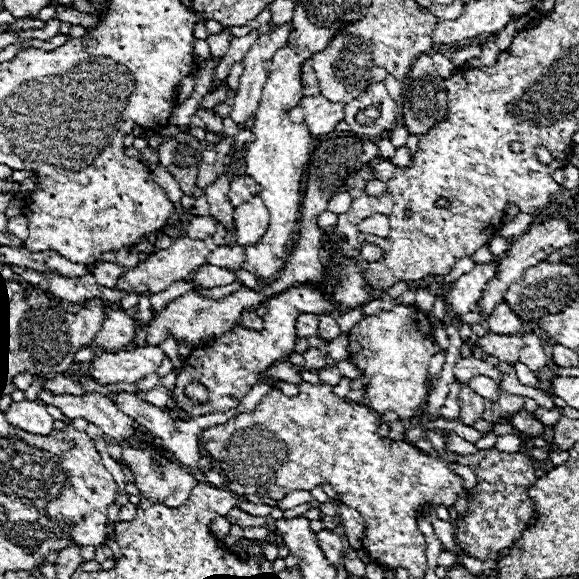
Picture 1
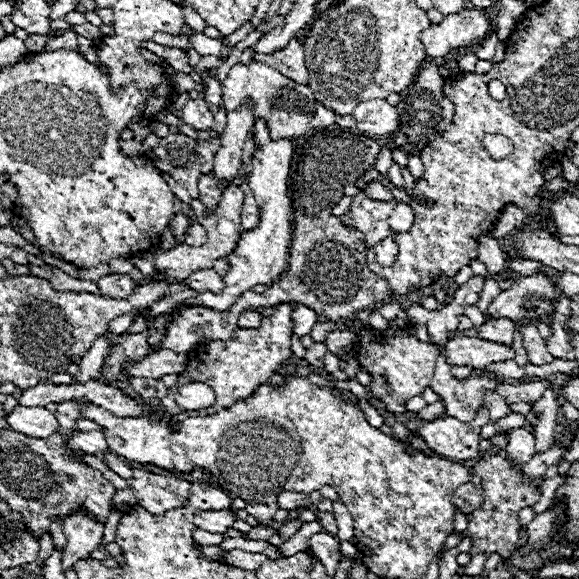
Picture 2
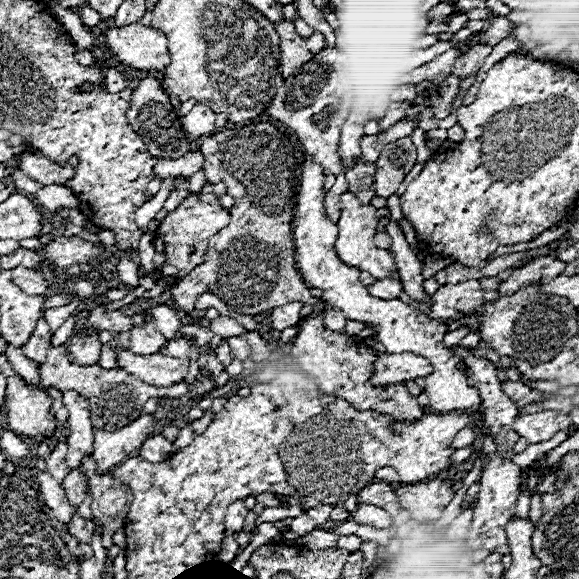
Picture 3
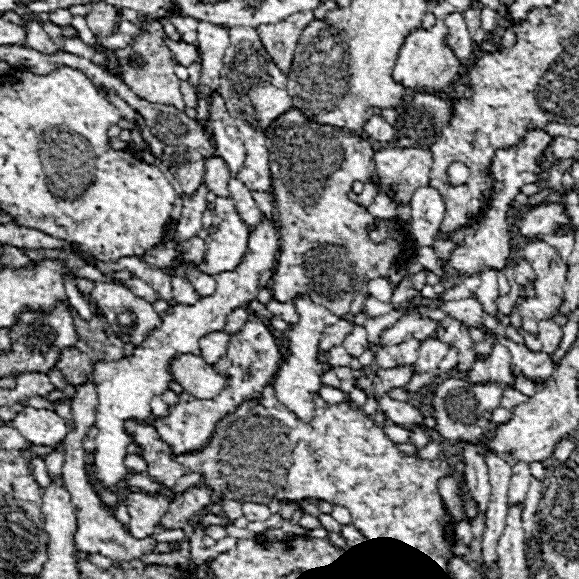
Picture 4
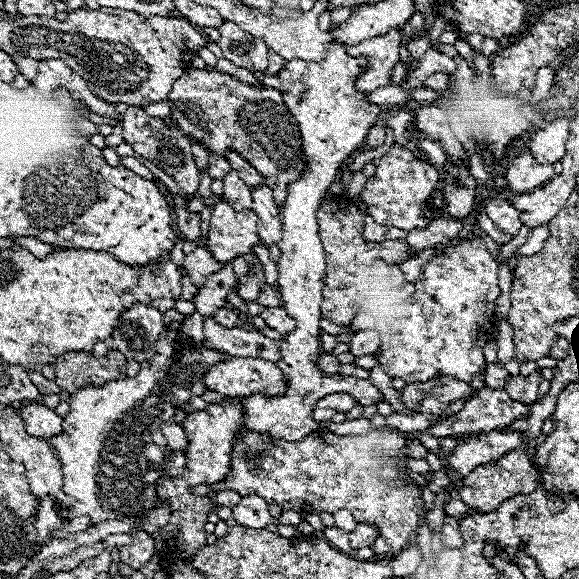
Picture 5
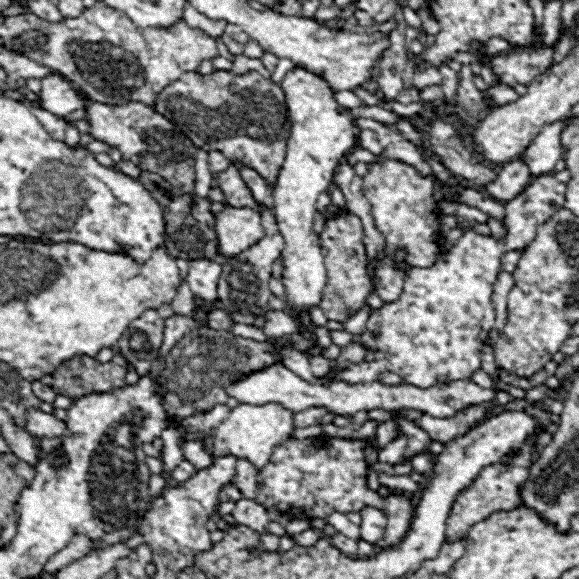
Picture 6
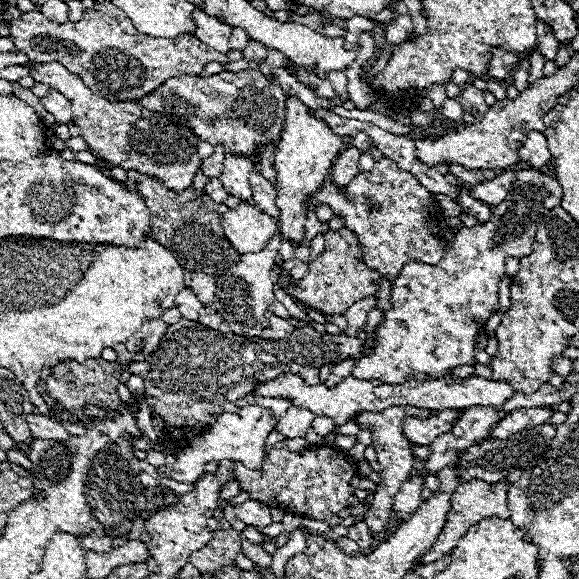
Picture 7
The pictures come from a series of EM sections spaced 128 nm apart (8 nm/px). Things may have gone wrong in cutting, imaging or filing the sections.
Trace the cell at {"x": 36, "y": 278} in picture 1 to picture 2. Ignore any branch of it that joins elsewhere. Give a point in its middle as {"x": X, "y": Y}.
{"x": 12, "y": 270}

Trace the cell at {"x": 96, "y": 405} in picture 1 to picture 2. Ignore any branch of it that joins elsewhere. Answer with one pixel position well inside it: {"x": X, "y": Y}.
{"x": 293, "y": 438}

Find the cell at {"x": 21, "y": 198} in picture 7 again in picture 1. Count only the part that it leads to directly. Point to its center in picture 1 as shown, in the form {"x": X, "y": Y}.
{"x": 47, "y": 112}

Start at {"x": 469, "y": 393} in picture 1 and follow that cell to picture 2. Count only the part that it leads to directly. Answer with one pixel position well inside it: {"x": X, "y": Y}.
{"x": 447, "y": 436}

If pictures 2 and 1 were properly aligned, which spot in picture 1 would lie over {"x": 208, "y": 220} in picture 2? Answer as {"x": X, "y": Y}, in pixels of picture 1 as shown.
{"x": 208, "y": 220}

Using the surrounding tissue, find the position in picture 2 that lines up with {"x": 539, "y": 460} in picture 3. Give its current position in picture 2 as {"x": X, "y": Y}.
{"x": 39, "y": 460}

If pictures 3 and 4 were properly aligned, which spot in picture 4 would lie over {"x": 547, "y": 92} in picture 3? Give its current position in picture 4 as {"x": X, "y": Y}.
{"x": 31, "y": 92}

